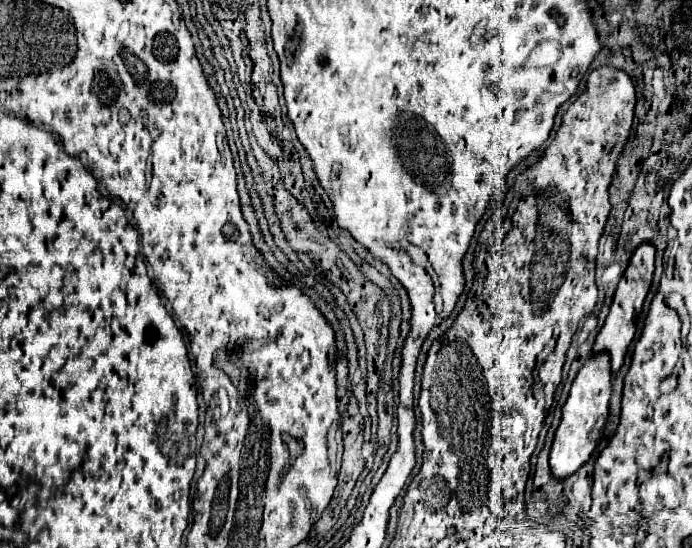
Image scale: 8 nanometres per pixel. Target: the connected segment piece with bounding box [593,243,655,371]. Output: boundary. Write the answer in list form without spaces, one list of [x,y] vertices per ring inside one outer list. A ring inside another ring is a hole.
[[[641,243],[631,259],[629,259],[629,265],[619,281],[619,287],[615,291],[615,297],[613,297],[613,303],[611,303],[611,309],[609,309],[609,315],[595,339],[595,345],[593,345],[593,353],[609,353],[611,357],[611,369],[613,371],[619,371],[619,367],[623,365],[623,359],[625,359],[625,353],[627,353],[627,347],[635,335],[635,319],[637,315],[641,313],[641,307],[643,307],[643,301],[649,293],[649,285],[651,285],[651,277],[653,277],[653,271],[655,271],[655,245],[653,243]]]

